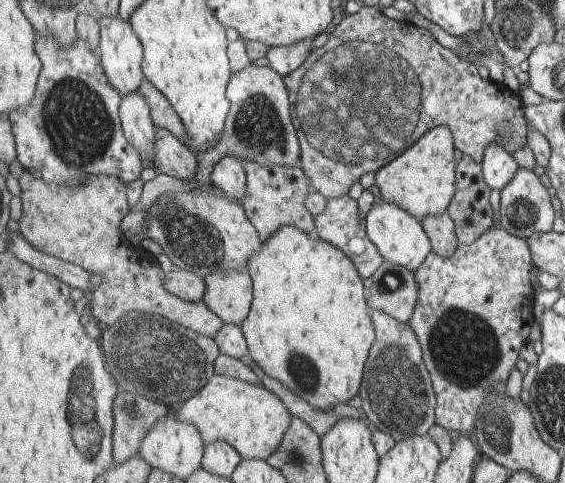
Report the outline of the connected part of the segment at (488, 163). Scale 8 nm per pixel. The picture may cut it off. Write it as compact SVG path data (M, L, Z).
M502 144L490 146L482 164L486 184L492 190L498 190L500 193L514 180L519 172L516 158Z

